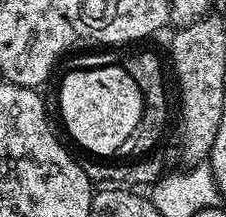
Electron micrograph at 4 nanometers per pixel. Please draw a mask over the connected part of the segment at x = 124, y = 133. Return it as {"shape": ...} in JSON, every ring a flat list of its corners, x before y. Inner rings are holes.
{"shape":[[120,63,77,68,61,80,61,120,70,138,94,157,109,158,124,144,126,147,139,126,142,110,139,86]]}

